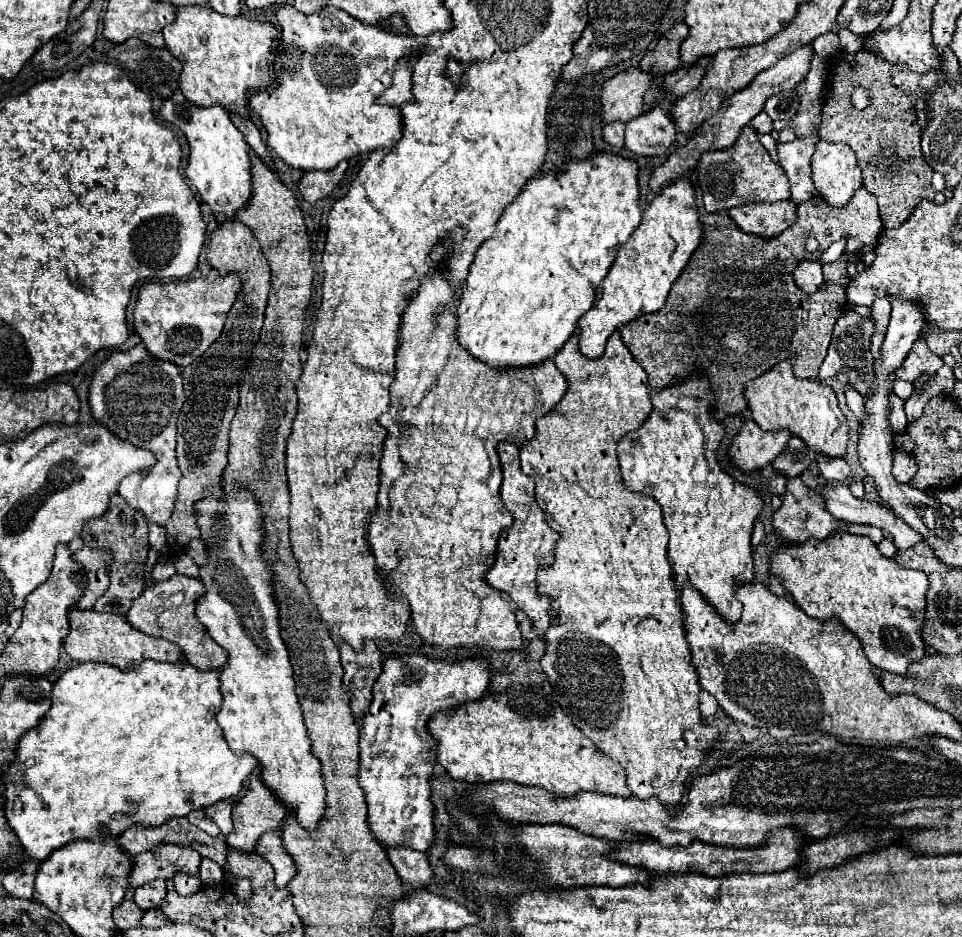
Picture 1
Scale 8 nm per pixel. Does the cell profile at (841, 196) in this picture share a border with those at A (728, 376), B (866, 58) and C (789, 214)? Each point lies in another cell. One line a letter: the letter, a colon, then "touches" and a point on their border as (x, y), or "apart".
A: touches (838, 206)
B: touches (854, 154)
C: apart

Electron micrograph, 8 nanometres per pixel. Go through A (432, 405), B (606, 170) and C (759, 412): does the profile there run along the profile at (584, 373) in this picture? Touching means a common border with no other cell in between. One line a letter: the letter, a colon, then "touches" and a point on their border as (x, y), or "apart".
A: touches (556, 403)
B: touches (563, 346)
C: apart

